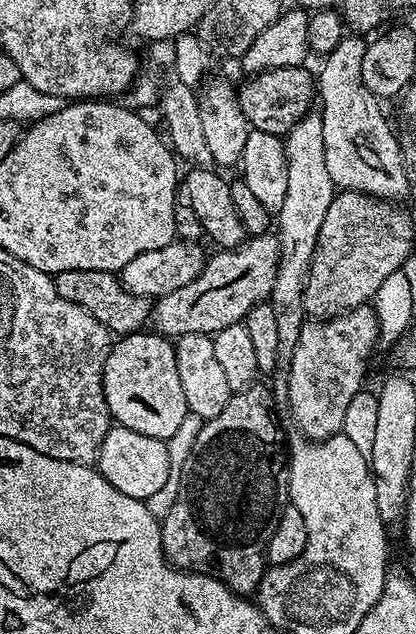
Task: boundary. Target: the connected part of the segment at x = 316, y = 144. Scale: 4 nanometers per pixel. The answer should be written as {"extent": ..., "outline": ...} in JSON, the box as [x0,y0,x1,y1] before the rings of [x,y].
{"extent":[271,114,335,354],"outline":[[[310,114],[302,118],[284,137],[284,141],[289,159],[287,195],[283,198],[283,206],[275,213],[275,235],[281,244],[281,261],[277,267],[271,303],[275,318],[279,321],[279,350],[282,354],[292,354],[306,319],[303,290],[311,258],[315,254],[315,242],[319,238],[319,229],[323,227],[323,218],[327,218],[327,206],[331,206],[335,187],[324,158],[323,122],[320,115]]]}

